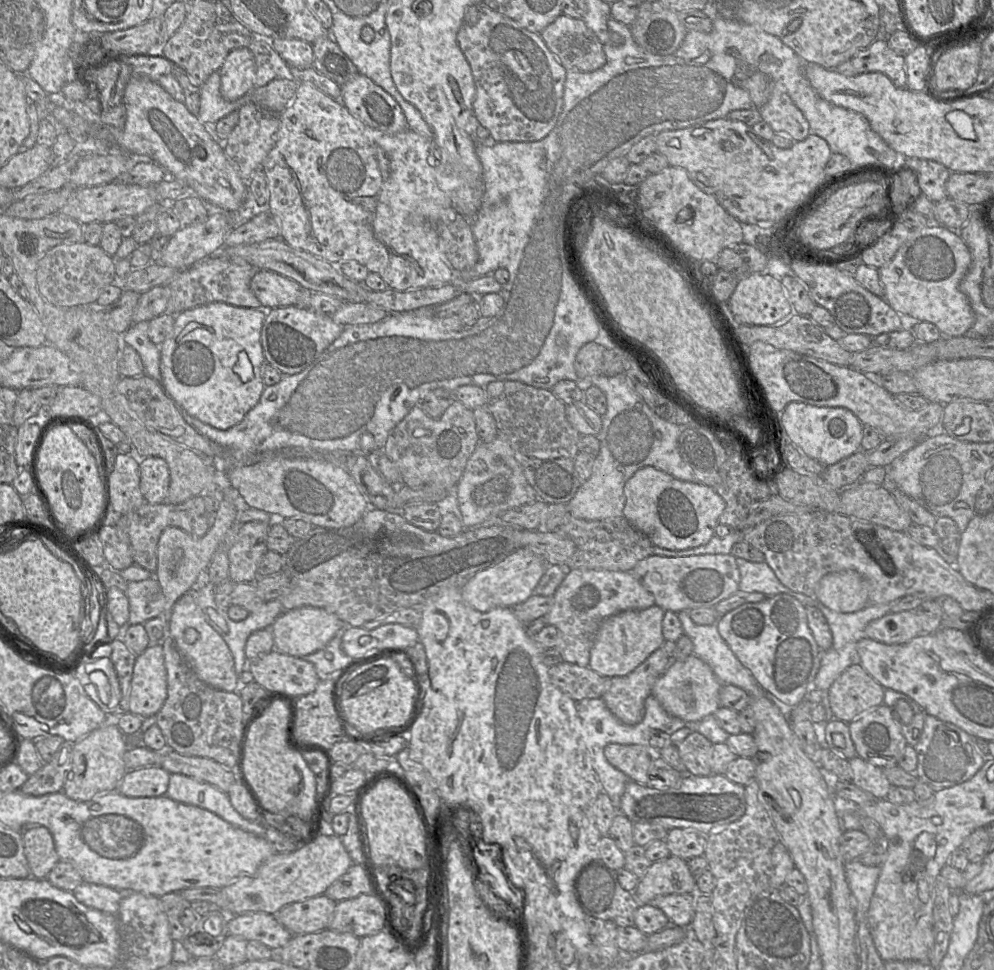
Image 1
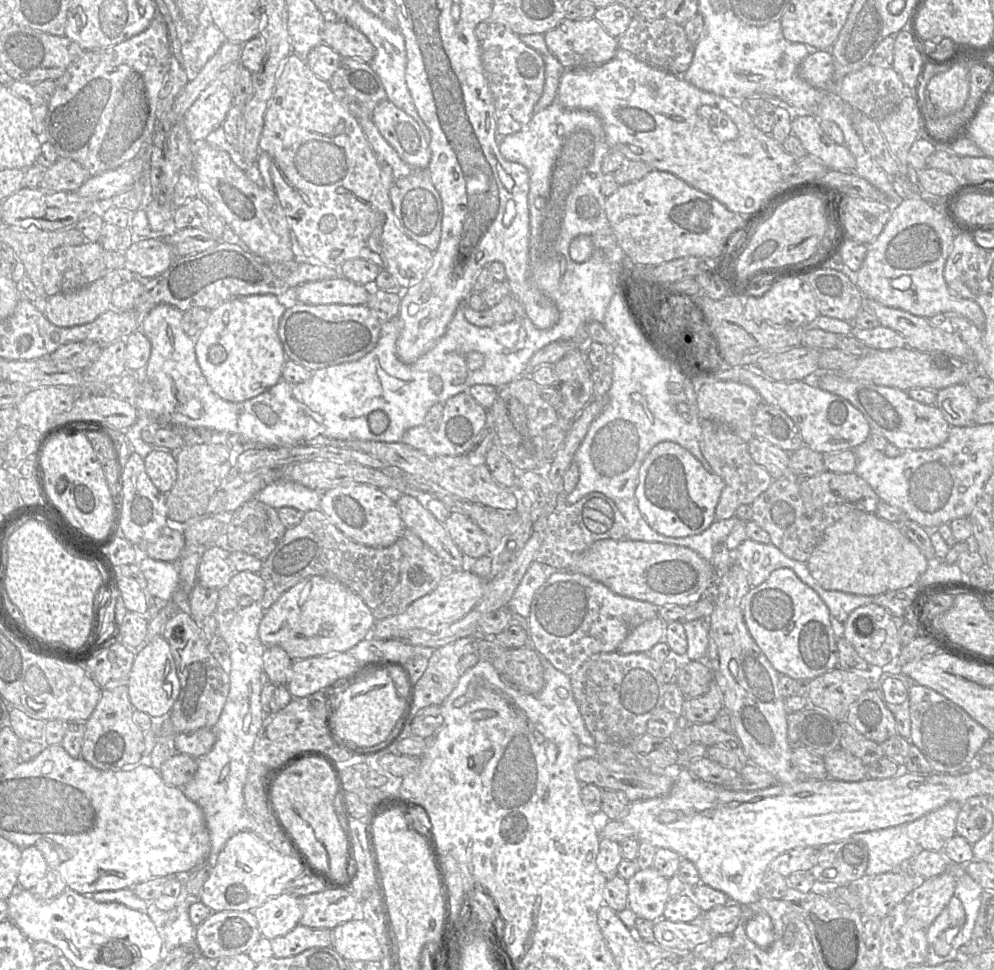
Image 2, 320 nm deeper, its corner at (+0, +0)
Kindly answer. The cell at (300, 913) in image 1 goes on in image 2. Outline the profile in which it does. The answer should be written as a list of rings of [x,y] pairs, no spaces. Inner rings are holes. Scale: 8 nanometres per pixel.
[[[282,893],[253,910],[262,936],[273,940],[294,929],[302,916],[302,898]]]

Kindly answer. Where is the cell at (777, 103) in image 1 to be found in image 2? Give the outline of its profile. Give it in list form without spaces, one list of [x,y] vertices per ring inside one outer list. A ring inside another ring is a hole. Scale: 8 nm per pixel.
[[[794,114],[791,131],[802,143],[807,155],[819,158],[828,169],[855,172],[856,161],[844,144],[836,144],[820,127],[815,116]]]

